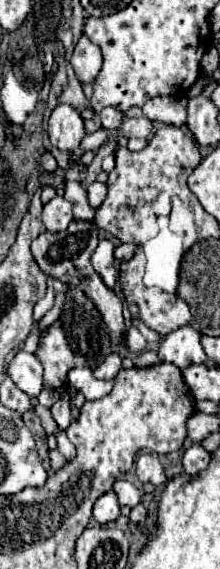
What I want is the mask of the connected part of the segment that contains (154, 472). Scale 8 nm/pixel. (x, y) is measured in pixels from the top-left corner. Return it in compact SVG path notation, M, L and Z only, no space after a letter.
M141 452L137 456L137 476L141 482L151 482L155 486L161 486L167 482L167 474L165 474L165 466L161 464L157 454L149 454L149 452Z

